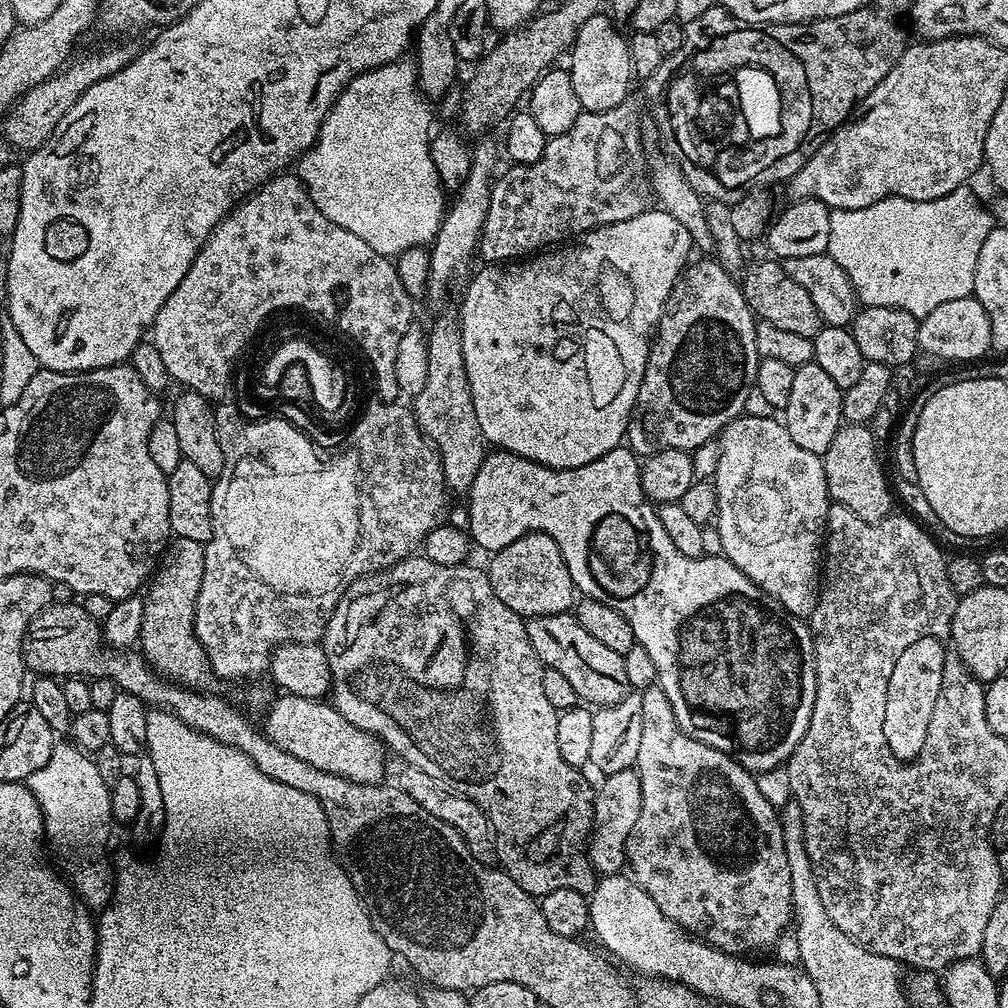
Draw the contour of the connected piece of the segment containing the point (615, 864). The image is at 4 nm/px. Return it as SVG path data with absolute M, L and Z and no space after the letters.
M634 770L615 772L604 776L601 781L595 789L592 835L588 837L586 847L590 862L597 873L616 874L625 867L624 847L630 838L630 830L634 830L634 822L638 822L638 814L642 810L642 786L640 775Z

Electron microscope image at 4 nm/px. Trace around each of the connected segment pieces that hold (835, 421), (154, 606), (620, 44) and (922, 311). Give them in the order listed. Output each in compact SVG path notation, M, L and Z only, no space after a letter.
M815 362L803 364L796 369L794 382L790 393L790 402L782 410L782 423L784 429L794 438L797 446L802 450L810 450L815 456L823 457L824 451L834 442L834 434L842 427L844 415L842 414L842 402L844 394L842 389L834 386L830 379Z
M178 536L169 543L167 548L164 549L150 577L150 583L147 585L146 593L148 592L148 596L145 595L143 597L144 614L142 616L142 630L140 631L140 639L138 641L139 651L142 653L144 659L147 660L149 666L160 676L166 677L167 680L173 680L175 684L182 684L185 688L195 688L197 690L207 689L209 685L211 685L208 683L210 683L211 680L214 680L212 667L206 658L206 650L202 650L202 642L198 642L198 638L196 637L196 625L194 623L196 618L196 603L198 602L199 586L202 584L204 547L205 545L194 542L191 538L182 538L181 536Z
M608 14L591 16L582 22L576 40L571 46L570 71L574 82L574 94L585 112L614 110L629 99L628 87L634 81L631 50L626 36L615 28L613 17Z
M965 186L959 188L958 190L954 190L950 194L946 194L942 198L934 198L933 200L907 200L906 198L902 198L901 196L888 196L885 200L879 200L878 202L874 202L870 206L866 206L865 208L859 208L858 210L842 210L841 208L835 209L830 214L830 242L828 243L827 255L830 255L834 258L834 262L838 262L838 266L842 266L842 270L846 270L846 274L850 278L850 282L854 286L854 290L856 291L856 299L859 301L861 305L873 308L874 306L890 306L891 308L901 308L902 310L906 310L910 313L911 316L915 316L917 318L921 316L925 316L926 314L930 314L930 310L934 310L934 306L942 306L942 302L954 302L954 298L966 298L967 296L973 295L972 287L974 286L974 274L975 274L975 266L978 261L978 252L982 247L982 242L986 241L986 236L990 234L994 227L994 221L992 219L991 211L987 207L984 208L980 205L980 200L975 196L974 193L971 192L971 187Z

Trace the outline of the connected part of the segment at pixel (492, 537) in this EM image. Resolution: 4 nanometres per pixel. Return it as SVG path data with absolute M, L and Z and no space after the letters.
M621 446L602 454L602 458L594 458L586 466L577 468L551 468L536 464L532 460L522 458L518 454L510 454L499 450L487 453L478 470L474 474L474 482L466 493L468 499L468 526L466 532L471 543L485 548L488 554L510 546L522 534L527 532L545 532L558 542L562 550L562 558L566 558L566 566L570 570L570 578L576 584L576 591L581 597L597 600L622 614L626 622L630 622L630 630L634 630L636 643L640 644L650 654L654 661L656 683L670 698L670 706L674 710L674 718L682 731L698 742L706 742L723 752L734 754L736 760L745 770L753 774L768 772L772 768L787 765L788 759L794 754L798 742L802 742L802 734L810 726L810 714L814 710L816 697L816 659L814 658L814 637L811 627L801 617L789 616L783 606L770 594L763 592L742 570L738 570L723 554L705 554L702 556L687 556L670 542L670 534L662 527L659 511L651 500L645 496L640 485L641 461L635 452L627 446Z

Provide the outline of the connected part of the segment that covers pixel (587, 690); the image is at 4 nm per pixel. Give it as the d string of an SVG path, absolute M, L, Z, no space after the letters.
M571 611L562 614L550 614L549 616L533 616L527 621L526 627L530 638L530 646L534 646L534 654L538 654L541 664L545 668L559 670L570 681L570 686L574 686L577 697L585 705L603 706L613 704L621 700L623 696L628 695L630 689L626 682L626 666L624 665L623 655L602 646L602 642L598 642L598 638L594 638L594 634L588 633L577 622Z

